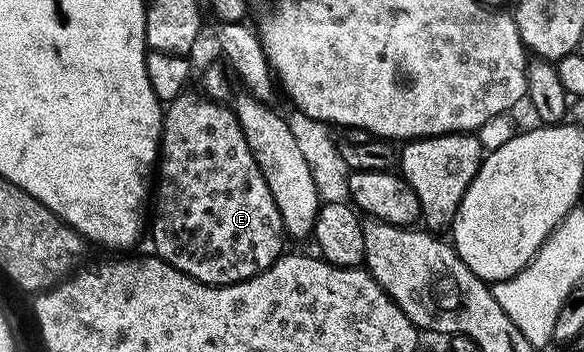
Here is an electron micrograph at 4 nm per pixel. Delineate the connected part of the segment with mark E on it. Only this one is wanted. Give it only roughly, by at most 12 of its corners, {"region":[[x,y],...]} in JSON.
{"region":[[167,102],[155,256],[233,285],[285,252],[235,112]]}

